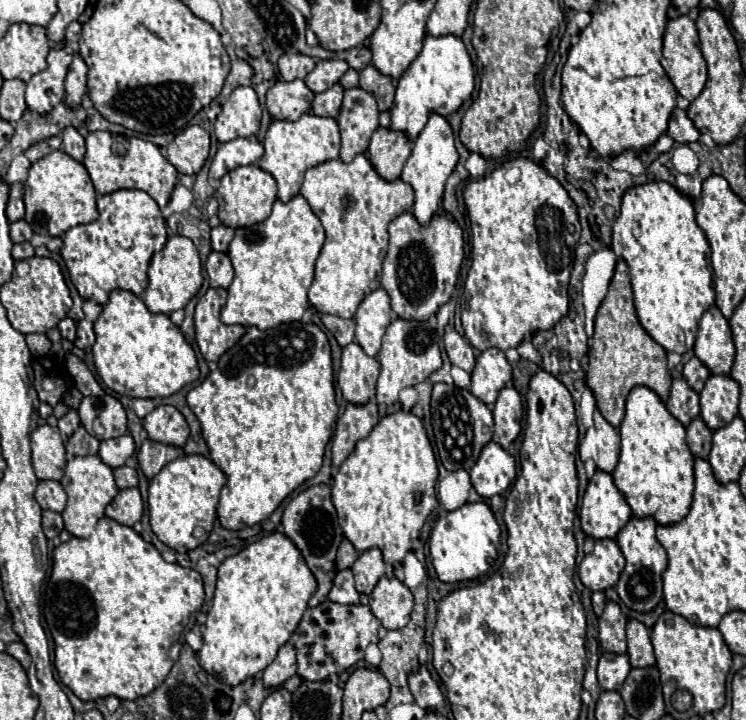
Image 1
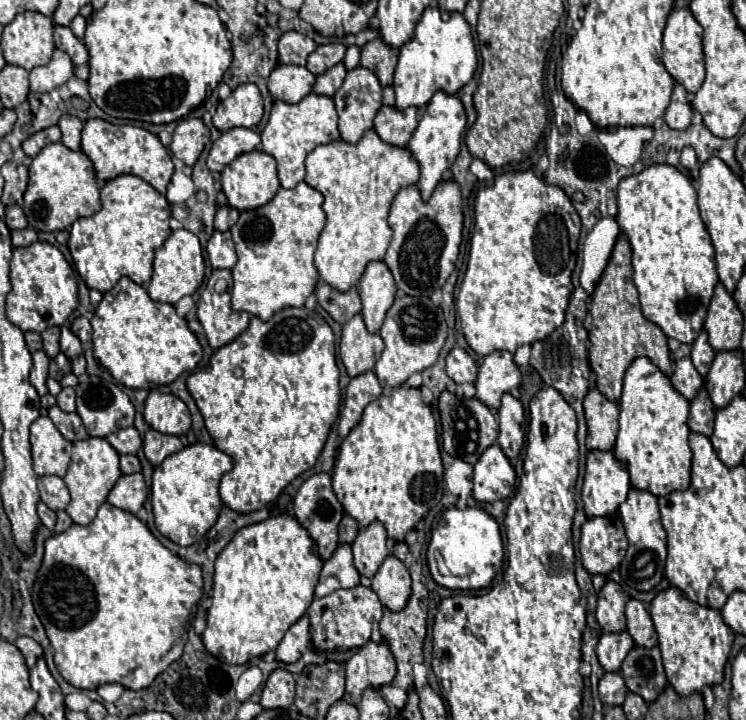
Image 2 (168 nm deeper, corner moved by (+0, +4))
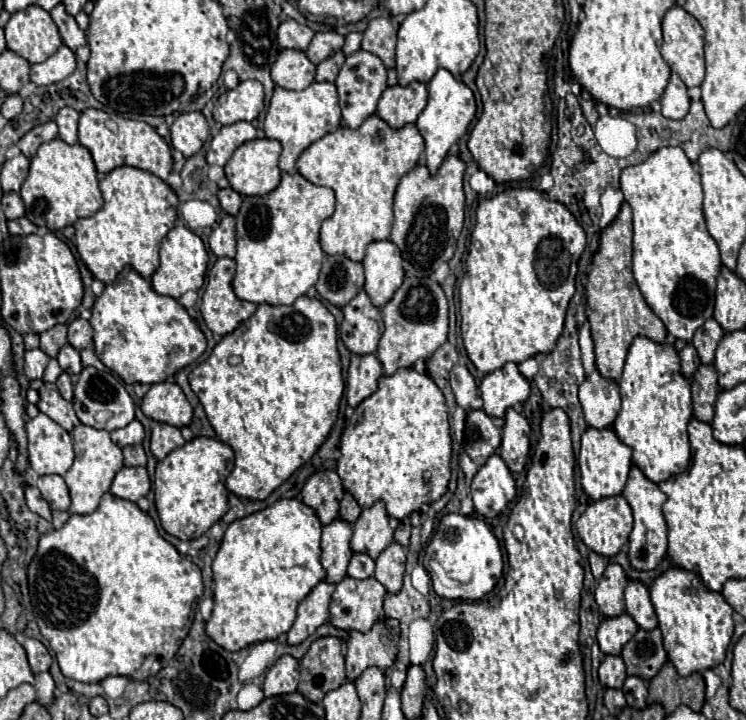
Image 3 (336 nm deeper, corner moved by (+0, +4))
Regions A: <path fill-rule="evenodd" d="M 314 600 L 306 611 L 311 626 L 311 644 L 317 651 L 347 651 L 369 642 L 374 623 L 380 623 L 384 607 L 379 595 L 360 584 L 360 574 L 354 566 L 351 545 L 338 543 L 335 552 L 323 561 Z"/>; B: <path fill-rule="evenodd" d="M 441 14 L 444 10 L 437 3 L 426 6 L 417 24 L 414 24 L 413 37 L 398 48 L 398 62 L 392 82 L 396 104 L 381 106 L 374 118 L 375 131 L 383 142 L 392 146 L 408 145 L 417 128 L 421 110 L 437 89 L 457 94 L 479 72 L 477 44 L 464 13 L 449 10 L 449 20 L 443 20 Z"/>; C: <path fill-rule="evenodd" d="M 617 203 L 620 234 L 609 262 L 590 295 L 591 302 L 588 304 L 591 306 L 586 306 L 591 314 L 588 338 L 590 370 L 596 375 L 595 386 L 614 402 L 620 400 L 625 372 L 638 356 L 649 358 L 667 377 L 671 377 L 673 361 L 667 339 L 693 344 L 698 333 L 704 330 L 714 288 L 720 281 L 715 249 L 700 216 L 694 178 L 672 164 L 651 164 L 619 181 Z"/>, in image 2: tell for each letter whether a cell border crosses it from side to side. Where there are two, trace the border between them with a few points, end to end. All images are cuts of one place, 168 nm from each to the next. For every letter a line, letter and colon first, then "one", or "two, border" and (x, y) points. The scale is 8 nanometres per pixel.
A: two, border (359, 583), (353, 587), (340, 587), (326, 595), (316, 597)
B: two, border (393, 105), (401, 109), (409, 105), (415, 105), (420, 110)
C: two, border (620, 231), (628, 238), (630, 245), (632, 280), (637, 290), (640, 309), (668, 337)

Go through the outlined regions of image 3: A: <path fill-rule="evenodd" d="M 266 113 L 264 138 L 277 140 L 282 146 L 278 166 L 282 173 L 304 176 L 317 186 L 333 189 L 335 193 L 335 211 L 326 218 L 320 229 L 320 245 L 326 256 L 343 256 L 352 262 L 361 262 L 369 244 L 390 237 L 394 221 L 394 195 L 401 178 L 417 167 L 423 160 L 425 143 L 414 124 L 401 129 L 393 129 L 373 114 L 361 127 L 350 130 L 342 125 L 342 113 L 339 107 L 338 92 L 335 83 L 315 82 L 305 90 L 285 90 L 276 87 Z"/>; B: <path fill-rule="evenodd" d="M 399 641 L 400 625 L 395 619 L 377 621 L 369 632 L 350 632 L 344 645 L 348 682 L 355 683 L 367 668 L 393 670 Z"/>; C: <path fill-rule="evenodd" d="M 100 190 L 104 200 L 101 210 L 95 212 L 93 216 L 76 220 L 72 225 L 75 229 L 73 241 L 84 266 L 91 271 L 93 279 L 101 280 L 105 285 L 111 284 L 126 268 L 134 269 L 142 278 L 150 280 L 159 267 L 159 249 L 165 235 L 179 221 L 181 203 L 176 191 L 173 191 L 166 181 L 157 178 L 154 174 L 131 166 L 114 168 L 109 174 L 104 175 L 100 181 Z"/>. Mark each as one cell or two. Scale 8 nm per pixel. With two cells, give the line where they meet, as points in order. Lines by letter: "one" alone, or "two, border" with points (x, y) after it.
A: two, border (341, 125), (319, 137), (296, 159), (296, 166), (299, 172)
B: one
C: one

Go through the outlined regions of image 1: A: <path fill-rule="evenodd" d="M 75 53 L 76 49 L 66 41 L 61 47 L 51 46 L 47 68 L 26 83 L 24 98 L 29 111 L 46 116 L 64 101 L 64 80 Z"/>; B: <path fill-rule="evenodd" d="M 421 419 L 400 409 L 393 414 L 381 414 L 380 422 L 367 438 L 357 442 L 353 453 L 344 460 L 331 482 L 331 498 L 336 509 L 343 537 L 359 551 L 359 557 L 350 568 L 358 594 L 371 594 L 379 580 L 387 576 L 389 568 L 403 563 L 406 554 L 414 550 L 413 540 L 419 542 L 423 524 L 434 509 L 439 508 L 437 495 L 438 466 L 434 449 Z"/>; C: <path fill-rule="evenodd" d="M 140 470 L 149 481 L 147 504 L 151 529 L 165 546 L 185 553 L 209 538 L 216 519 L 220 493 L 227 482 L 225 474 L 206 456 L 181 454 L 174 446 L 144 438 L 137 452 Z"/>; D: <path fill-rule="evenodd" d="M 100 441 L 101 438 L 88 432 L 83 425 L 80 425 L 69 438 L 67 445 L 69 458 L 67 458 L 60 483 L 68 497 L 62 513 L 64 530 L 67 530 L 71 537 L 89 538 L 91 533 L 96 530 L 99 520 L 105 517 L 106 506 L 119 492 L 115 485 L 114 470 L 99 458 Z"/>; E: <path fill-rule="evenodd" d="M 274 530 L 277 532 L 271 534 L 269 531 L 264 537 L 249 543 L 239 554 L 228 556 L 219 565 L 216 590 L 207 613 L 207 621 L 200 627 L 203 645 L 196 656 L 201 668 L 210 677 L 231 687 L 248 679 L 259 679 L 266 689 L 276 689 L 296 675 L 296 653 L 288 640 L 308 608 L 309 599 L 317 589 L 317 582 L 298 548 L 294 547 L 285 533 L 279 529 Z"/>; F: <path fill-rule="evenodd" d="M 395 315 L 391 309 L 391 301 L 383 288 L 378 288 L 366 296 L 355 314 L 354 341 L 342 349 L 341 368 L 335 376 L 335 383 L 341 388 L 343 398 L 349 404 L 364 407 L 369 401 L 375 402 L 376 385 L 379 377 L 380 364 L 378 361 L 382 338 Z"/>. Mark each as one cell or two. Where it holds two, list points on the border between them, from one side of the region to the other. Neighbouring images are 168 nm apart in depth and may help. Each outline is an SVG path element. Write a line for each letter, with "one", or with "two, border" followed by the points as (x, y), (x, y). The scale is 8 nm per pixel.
A: one
B: two, border (359, 553), (371, 547), (376, 547), (380, 551), (382, 560), (387, 567)
C: two, border (179, 455), (169, 461), (150, 479)
D: two, border (97, 455), (83, 455), (69, 456)
E: two, border (287, 642), (278, 650), (259, 678)
F: two, border (353, 341), (367, 355), (377, 357)

